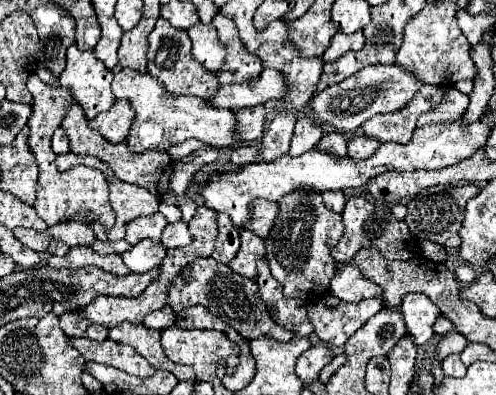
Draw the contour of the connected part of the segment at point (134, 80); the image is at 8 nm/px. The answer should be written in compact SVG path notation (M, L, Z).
M129 68L117 72L113 78L113 94L117 100L129 100L135 108L135 118L127 136L127 146L131 152L139 154L145 150L169 150L171 146L181 144L187 138L199 138L200 141L217 148L231 146L235 142L233 112L207 106L207 102L197 96L169 94L165 86L149 74L141 74Z

